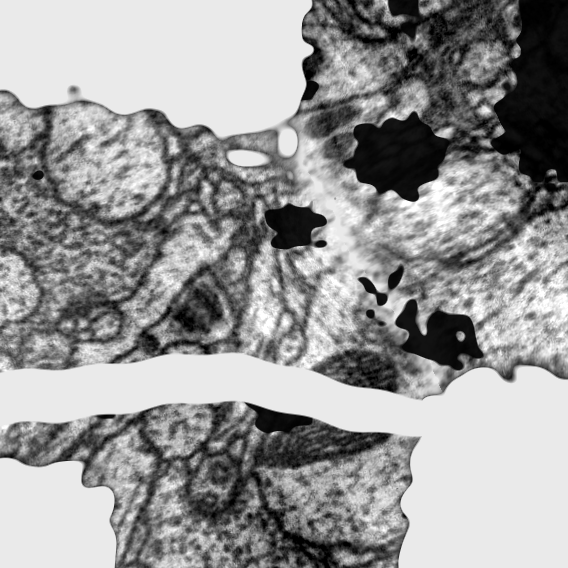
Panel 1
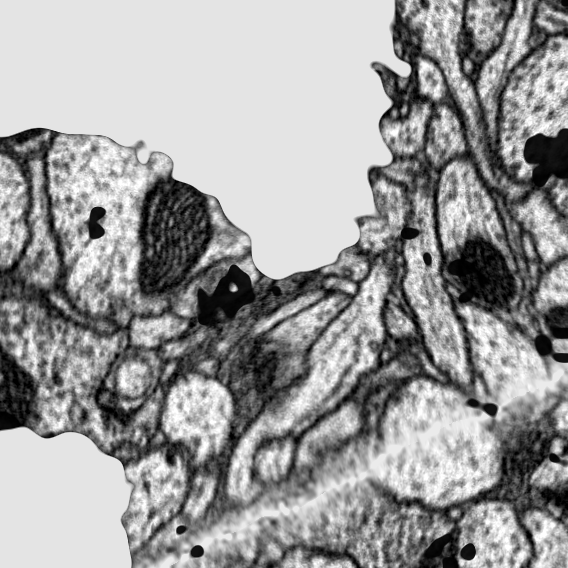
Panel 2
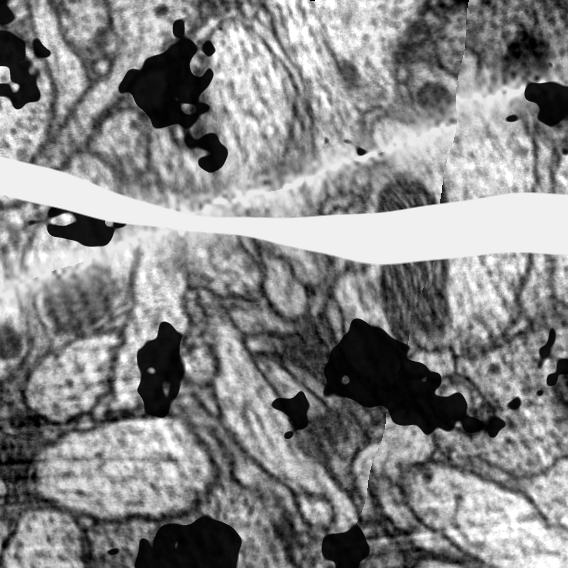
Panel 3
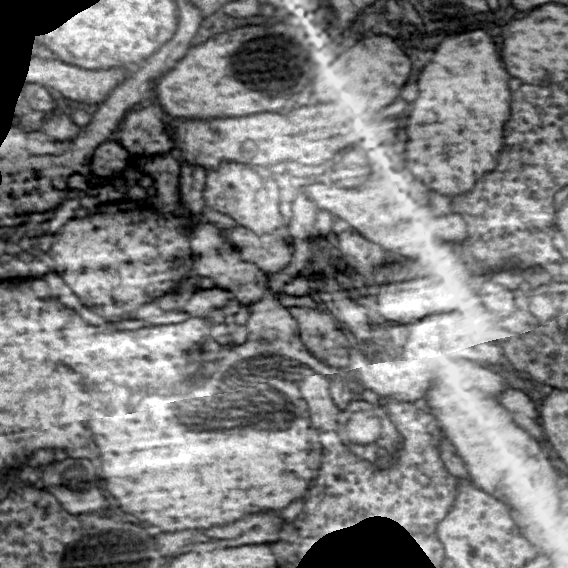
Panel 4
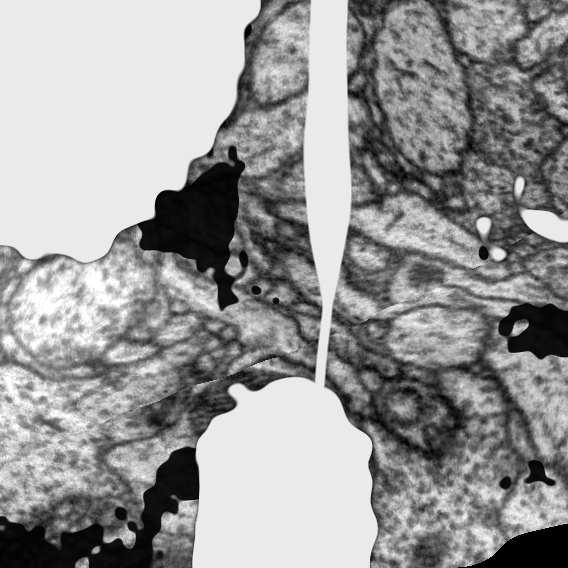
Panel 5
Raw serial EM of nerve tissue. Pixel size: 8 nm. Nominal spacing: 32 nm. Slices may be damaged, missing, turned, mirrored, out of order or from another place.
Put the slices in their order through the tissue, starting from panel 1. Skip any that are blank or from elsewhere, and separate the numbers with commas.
1, 5, 4, 3, 2

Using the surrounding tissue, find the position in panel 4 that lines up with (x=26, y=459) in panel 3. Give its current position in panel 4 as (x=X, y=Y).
(x=449, y=33)

